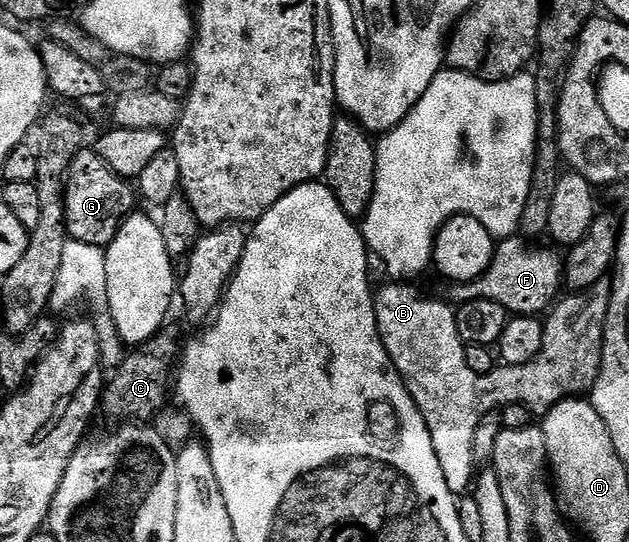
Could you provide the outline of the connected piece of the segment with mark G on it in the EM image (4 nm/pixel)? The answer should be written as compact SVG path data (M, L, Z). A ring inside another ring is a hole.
M84 147L76 155L76 159L70 165L70 171L66 175L66 231L71 241L88 243L89 245L110 246L118 229L125 223L126 217L135 212L134 197L136 201L136 189L127 178L113 173L96 155L93 148Z

